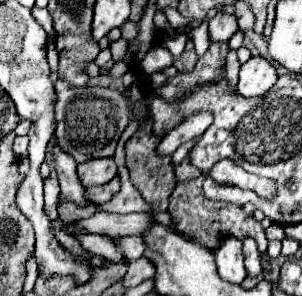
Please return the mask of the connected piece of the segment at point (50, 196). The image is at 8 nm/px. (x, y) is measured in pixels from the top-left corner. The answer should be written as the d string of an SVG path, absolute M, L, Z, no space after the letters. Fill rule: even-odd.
M53 163L49 165L51 167L51 179L45 181L45 213L49 215L49 219L53 221L57 217L57 197L59 197L59 185L57 185L57 179L55 179L55 173L53 173Z

